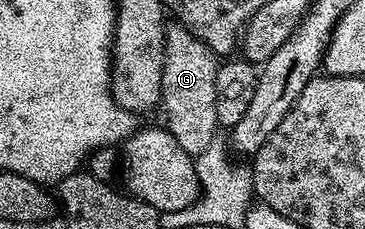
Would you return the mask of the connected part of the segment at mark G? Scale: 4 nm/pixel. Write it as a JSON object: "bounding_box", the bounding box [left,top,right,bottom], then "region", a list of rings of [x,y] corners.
{"bounding_box":[160,22,219,158],"region":[[[177,22],[165,27],[163,50],[163,82],[160,90],[161,111],[164,110],[165,129],[171,132],[187,154],[195,158],[215,142],[219,126],[215,111],[215,81],[219,66],[218,56],[206,44],[202,44],[185,26]]]}

